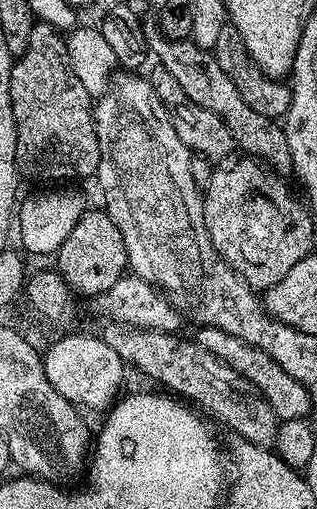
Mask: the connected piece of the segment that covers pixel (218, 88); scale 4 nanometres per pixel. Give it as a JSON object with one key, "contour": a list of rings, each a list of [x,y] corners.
{"contour":[[[143,22],[142,32],[146,34],[146,46],[156,58],[157,66],[168,69],[176,81],[180,81],[180,89],[196,105],[204,105],[204,109],[212,109],[224,125],[232,133],[234,142],[239,152],[253,157],[266,164],[267,167],[279,172],[286,173],[291,170],[290,153],[286,132],[283,124],[277,119],[264,117],[264,113],[256,113],[240,97],[240,89],[236,89],[236,81],[220,69],[220,61],[216,61],[213,50],[196,45],[194,40],[189,39],[169,39],[158,27],[157,22]]]}

